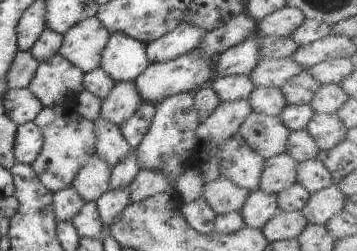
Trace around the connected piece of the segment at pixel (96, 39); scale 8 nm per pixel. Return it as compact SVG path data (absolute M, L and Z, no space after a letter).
M87 18L75 24L63 36L58 54L86 74L101 67L101 54L108 39L108 29L98 18Z

